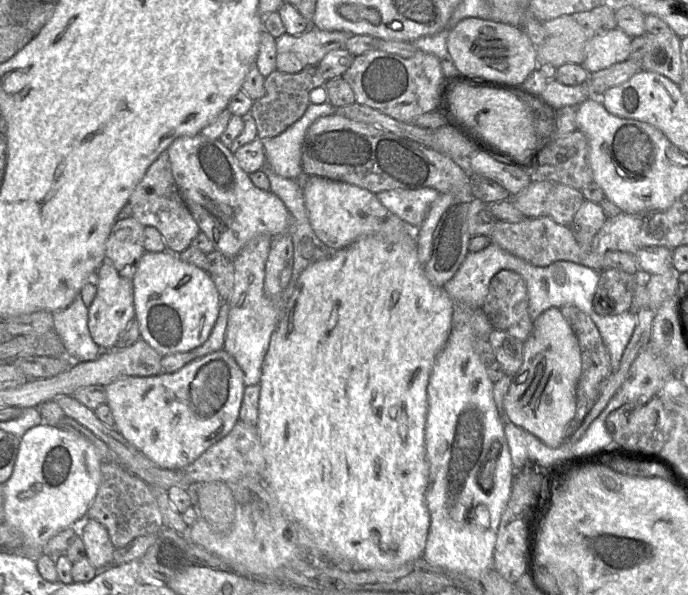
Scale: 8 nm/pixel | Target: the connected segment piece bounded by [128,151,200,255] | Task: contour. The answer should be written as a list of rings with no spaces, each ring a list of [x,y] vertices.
[[[167,151],[162,152],[147,169],[144,177],[132,192],[128,205],[132,209],[132,217],[144,227],[156,228],[166,244],[166,251],[176,255],[188,248],[200,232],[197,223],[179,194]]]

